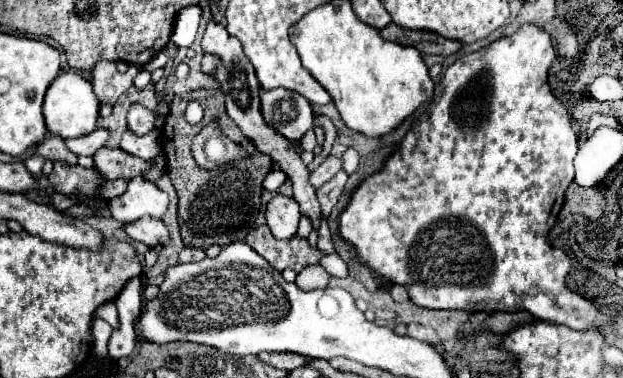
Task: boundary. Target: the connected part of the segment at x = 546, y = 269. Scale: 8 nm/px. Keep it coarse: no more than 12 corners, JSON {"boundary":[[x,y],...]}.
{"boundary":[[535,24],[461,56],[339,216],[431,310],[603,330],[547,234],[577,136]]}

